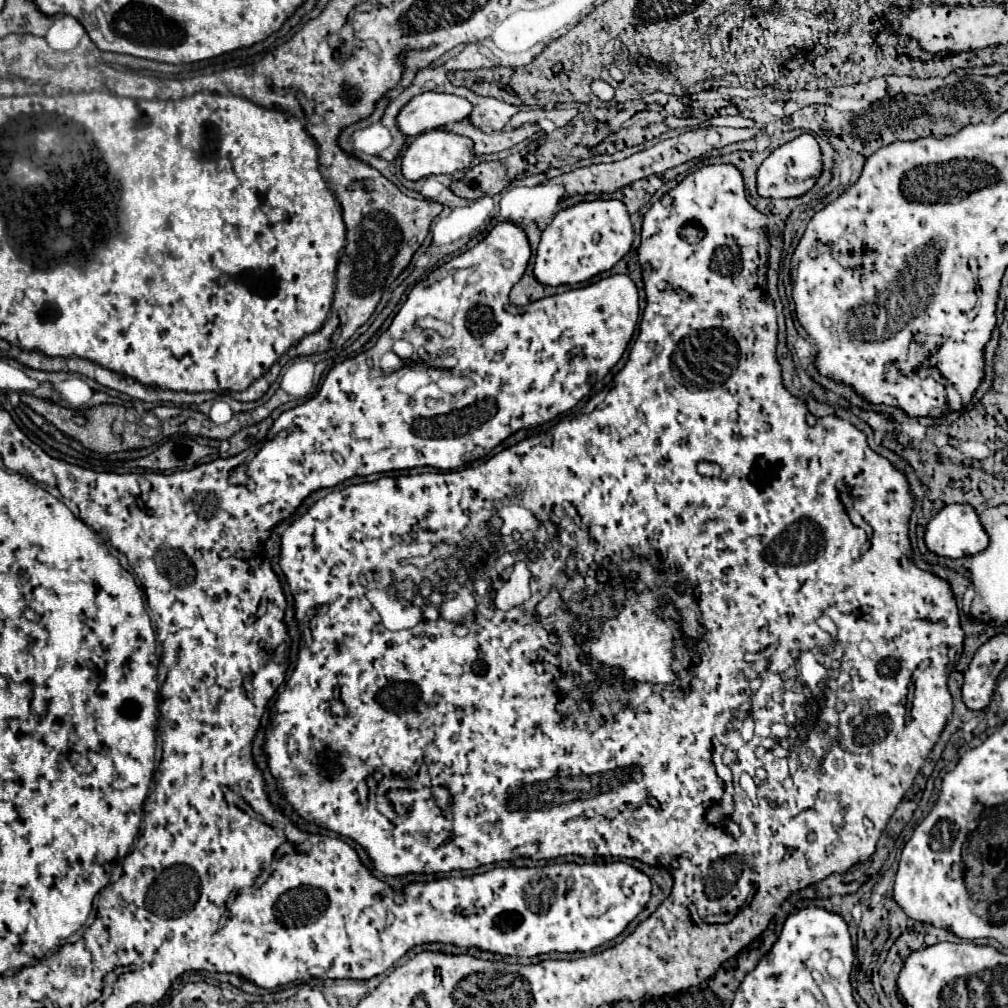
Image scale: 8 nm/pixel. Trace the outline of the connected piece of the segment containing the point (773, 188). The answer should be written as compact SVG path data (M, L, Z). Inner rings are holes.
M801 134L801 136L775 148L757 170L757 192L765 198L795 198L805 192L809 192L821 174L821 150L813 136ZM791 186L797 190L793 192Z

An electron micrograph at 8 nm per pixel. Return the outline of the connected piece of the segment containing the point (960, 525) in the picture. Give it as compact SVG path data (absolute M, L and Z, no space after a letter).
M949 504L933 516L925 530L925 546L947 558L963 558L985 550L989 536L985 534L975 510L965 504Z

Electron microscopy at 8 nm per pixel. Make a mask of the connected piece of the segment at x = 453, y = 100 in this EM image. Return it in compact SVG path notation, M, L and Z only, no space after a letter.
M423 92L411 98L397 116L397 128L405 136L417 136L425 130L443 128L449 122L459 122L467 118L471 104L465 98L453 94Z

